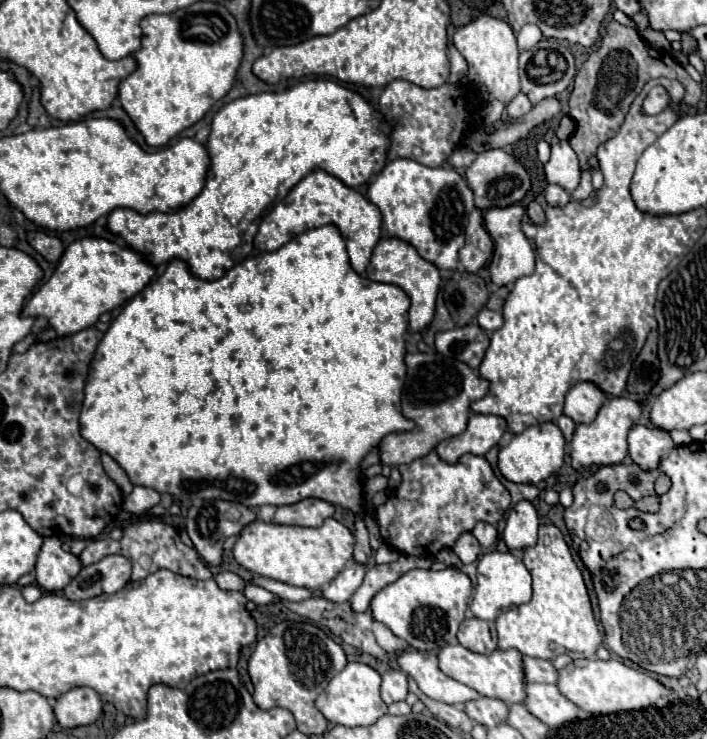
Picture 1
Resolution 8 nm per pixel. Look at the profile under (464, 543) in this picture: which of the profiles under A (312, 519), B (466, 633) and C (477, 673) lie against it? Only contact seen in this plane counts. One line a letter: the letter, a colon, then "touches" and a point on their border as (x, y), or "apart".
A: apart
B: apart
C: apart

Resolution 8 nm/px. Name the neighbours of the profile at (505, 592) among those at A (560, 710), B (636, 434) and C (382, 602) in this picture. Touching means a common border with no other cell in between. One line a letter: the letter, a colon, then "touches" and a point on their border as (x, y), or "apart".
A: apart
B: apart
C: touches (470, 599)

